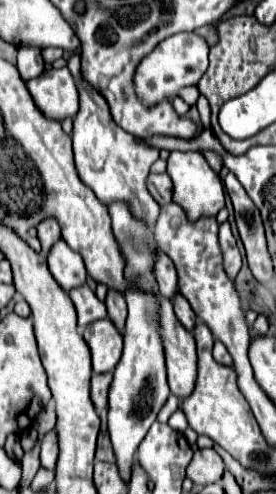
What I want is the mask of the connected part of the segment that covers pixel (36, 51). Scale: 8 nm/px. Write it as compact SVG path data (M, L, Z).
M29 46L19 48L17 70L19 70L19 76L23 76L23 82L31 80L33 76L41 76L41 72L43 72L41 48L29 48Z

